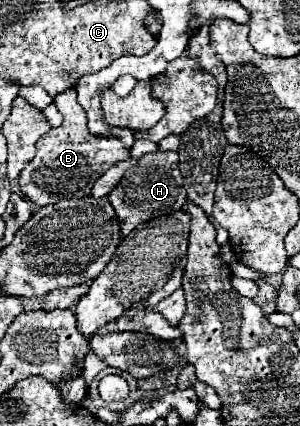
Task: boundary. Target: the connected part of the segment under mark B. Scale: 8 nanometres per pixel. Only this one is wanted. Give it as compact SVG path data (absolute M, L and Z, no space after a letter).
M68 89L54 97L54 105L62 114L63 123L58 128L52 128L46 133L38 145L34 159L22 169L18 181L22 193L36 205L50 205L58 203L60 199L68 197L86 197L94 181L118 161L130 157L126 147L116 137L96 137L90 135L87 127L86 113L77 101L76 89Z

